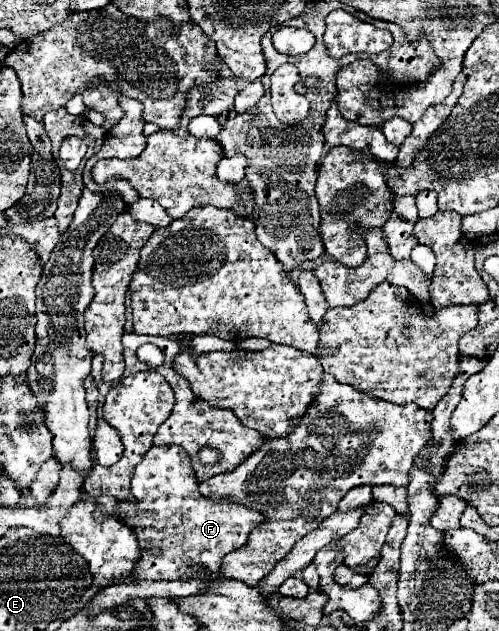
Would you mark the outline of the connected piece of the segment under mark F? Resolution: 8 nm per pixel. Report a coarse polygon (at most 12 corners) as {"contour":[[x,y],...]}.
{"contour":[[152,445],[118,501],[134,579],[218,575],[264,519],[202,497],[190,457]]}

